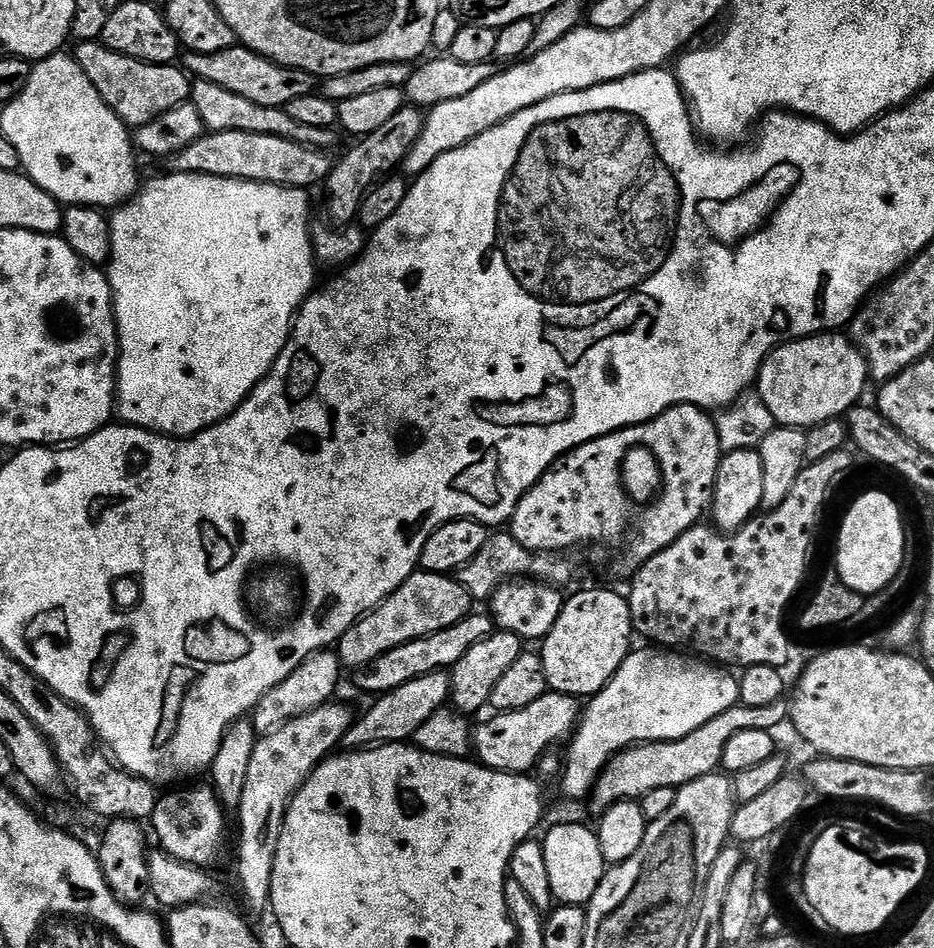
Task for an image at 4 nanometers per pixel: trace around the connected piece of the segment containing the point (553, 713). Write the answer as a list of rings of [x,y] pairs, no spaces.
[[[549,691],[538,702],[530,702],[522,710],[513,712],[496,712],[489,720],[484,720],[479,725],[475,725],[472,733],[472,746],[474,756],[485,768],[493,768],[495,772],[515,772],[517,774],[528,774],[533,770],[532,767],[544,756],[544,751],[551,744],[556,744],[559,740],[567,741],[575,732],[577,724],[582,719],[582,704],[575,696],[567,696],[561,692]]]

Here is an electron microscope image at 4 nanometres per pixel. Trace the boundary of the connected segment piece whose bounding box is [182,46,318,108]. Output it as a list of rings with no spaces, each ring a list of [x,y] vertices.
[[[243,46],[227,48],[218,54],[188,52],[183,60],[183,67],[196,80],[214,82],[222,86],[222,90],[230,90],[230,94],[239,94],[242,98],[254,102],[254,106],[287,108],[290,102],[294,102],[294,98],[306,98],[313,95],[318,88],[317,77],[311,72],[276,64],[270,58]]]

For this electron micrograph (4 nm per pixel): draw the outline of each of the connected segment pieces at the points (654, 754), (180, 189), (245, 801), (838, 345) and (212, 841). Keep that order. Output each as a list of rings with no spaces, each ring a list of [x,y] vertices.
[[[784,698],[778,702],[770,702],[770,706],[746,706],[738,702],[730,710],[722,710],[722,714],[710,718],[706,726],[698,726],[698,730],[686,734],[686,738],[661,740],[626,748],[613,756],[592,785],[592,808],[596,814],[603,814],[607,808],[623,800],[639,801],[646,794],[650,794],[650,790],[678,789],[698,778],[713,775],[721,767],[722,750],[726,748],[726,742],[734,738],[734,734],[742,730],[772,732],[783,720],[785,723],[789,716],[790,704]]]
[[[181,172],[179,174],[164,174],[161,180],[150,181],[148,188],[147,184],[141,187],[131,200],[119,205],[111,213],[108,221],[108,229],[110,230],[110,238],[112,239],[112,254],[108,258],[106,275],[112,287],[112,313],[116,315],[116,335],[118,337],[118,359],[115,361],[118,395],[114,400],[114,408],[123,423],[130,424],[133,428],[147,428],[150,432],[158,432],[173,438],[195,436],[196,433],[203,432],[205,428],[209,428],[211,424],[224,420],[256,389],[256,383],[274,366],[278,354],[284,348],[284,343],[292,335],[292,326],[296,319],[296,314],[300,311],[301,304],[308,299],[314,285],[317,283],[315,280],[318,265],[312,254],[314,236],[311,231],[308,233],[308,195],[309,193],[303,188],[283,188],[277,184],[255,184],[252,180],[227,180],[226,178],[218,178],[217,176],[191,176],[188,172]]]
[[[336,703],[322,704],[298,718],[287,720],[272,732],[263,733],[256,741],[254,754],[250,754],[250,770],[246,774],[246,786],[242,786],[242,802],[238,809],[240,845],[236,848],[236,876],[240,879],[245,902],[256,912],[263,908],[265,911],[272,899],[274,854],[288,803],[312,771],[333,755],[352,725],[354,713],[346,705]]]
[[[829,330],[805,336],[803,340],[790,340],[765,356],[754,384],[777,425],[807,430],[815,424],[843,417],[863,397],[860,395],[864,387],[870,384],[868,364],[851,339],[840,334]]]
[[[184,786],[179,790],[168,790],[168,792],[157,799],[154,806],[154,814],[150,821],[150,827],[156,831],[156,840],[159,847],[174,858],[178,858],[187,864],[199,864],[201,866],[208,866],[208,863],[215,858],[220,852],[220,847],[224,844],[224,831],[228,828],[228,820],[226,809],[216,796],[215,788],[205,786],[205,788],[188,788],[192,786]]]

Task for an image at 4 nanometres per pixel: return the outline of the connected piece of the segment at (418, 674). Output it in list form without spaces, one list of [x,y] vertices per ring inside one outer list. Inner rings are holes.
[[[479,610],[462,617],[454,626],[446,626],[446,630],[438,630],[429,636],[414,638],[402,646],[394,646],[386,650],[386,654],[378,654],[378,658],[370,658],[352,673],[352,684],[364,692],[383,694],[393,692],[398,686],[406,686],[406,682],[414,682],[414,678],[422,678],[431,672],[450,670],[470,650],[470,646],[478,646],[482,638],[486,638],[494,630],[491,615],[484,616]]]

